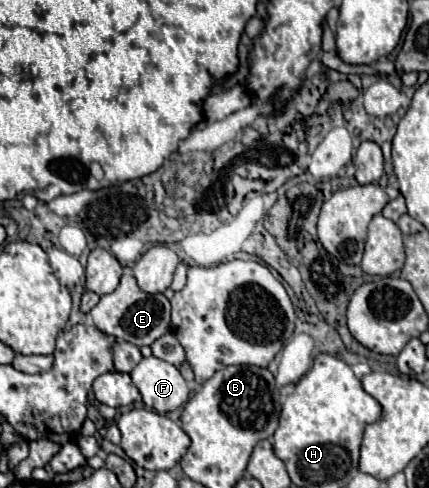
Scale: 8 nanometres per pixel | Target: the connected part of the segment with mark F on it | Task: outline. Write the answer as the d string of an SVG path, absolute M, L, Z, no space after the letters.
M148 357L148 359L142 359L138 363L138 367L134 371L130 371L130 377L132 377L132 383L138 387L142 399L144 399L144 405L156 413L170 413L178 407L182 407L186 401L188 401L188 395L190 395L190 389L184 381L184 377L180 375L180 371L162 361L162 359L156 359L156 357Z

